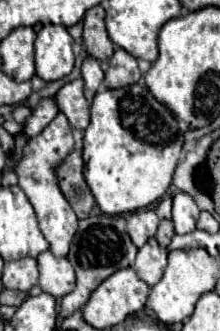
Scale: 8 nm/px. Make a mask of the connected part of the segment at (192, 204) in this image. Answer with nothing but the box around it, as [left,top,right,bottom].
[172,193,200,235]

